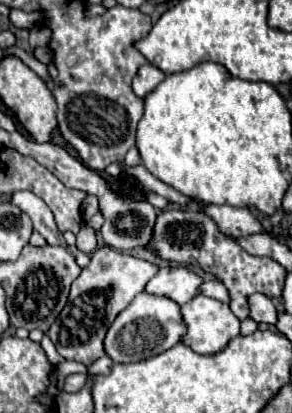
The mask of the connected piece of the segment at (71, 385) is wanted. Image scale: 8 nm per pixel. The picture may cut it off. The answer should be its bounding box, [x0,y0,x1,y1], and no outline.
[63,374,87,393]

